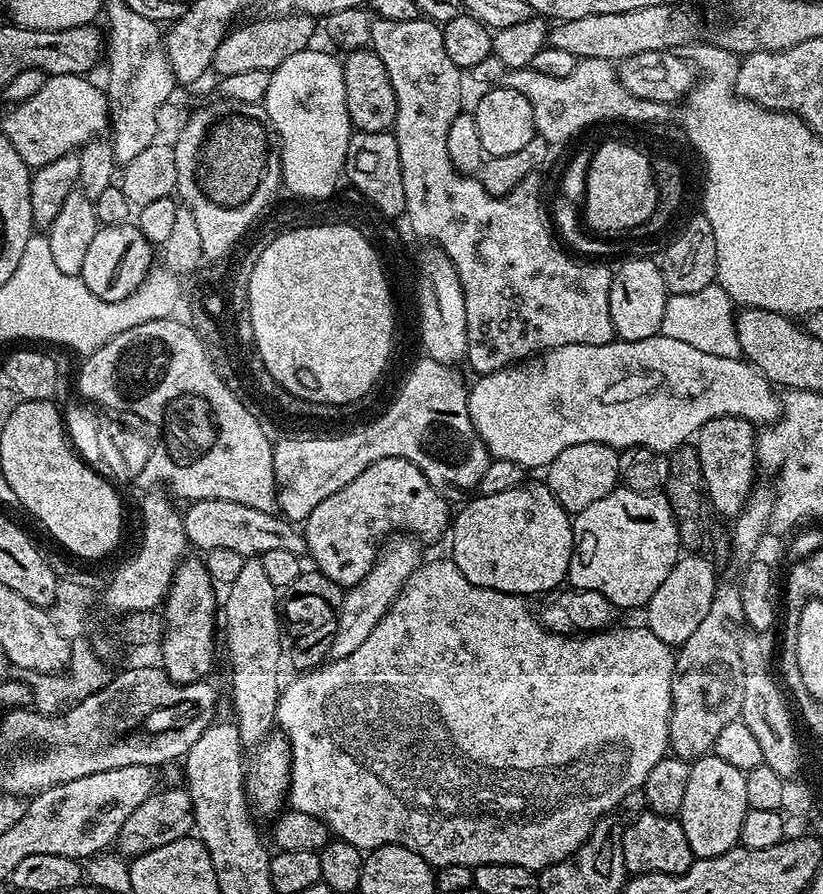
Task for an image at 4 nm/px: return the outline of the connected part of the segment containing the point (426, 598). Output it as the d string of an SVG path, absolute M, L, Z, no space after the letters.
M451 558L444 560L432 560L421 563L416 572L409 578L408 583L403 588L402 593L393 602L392 607L385 614L381 621L375 626L373 633L366 638L366 642L359 646L354 654L349 654L346 658L328 660L320 664L319 667L305 671L297 680L292 680L283 685L280 701L276 704L276 721L279 731L288 738L288 745L292 751L292 781L288 784L287 803L295 811L302 814L310 814L318 818L322 823L327 824L328 831L333 837L350 842L358 846L361 850L371 850L381 848L387 844L401 844L414 854L435 866L437 869L450 866L451 864L467 864L475 866L486 862L506 862L507 864L517 864L526 866L533 870L548 868L551 864L557 864L559 860L565 860L571 852L576 852L582 842L592 832L593 826L601 816L609 815L630 794L635 788L643 788L646 782L646 774L658 766L658 762L664 756L669 755L668 731L670 730L670 710L672 709L672 675L676 669L676 658L673 645L662 642L662 638L654 638L654 634L647 626L640 628L620 628L615 630L593 631L591 634L571 634L560 635L549 632L539 621L537 613L532 610L531 604L525 597L513 596L511 592L499 592L490 590L482 586L474 586L458 570L458 566Z

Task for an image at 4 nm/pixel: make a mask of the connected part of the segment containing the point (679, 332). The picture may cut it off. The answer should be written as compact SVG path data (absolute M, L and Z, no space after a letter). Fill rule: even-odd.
M713 282L706 290L694 290L694 294L669 295L662 310L659 335L687 342L706 354L718 354L718 358L741 359L738 336L736 334L737 309L719 283Z

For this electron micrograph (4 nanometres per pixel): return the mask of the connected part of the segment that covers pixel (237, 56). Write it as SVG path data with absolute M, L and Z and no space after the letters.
M270 16L259 19L245 28L233 27L218 46L218 50L214 50L211 71L217 72L217 77L243 74L249 70L271 73L273 68L286 62L290 54L298 54L303 48L309 47L313 43L312 35L318 32L317 21L310 16Z

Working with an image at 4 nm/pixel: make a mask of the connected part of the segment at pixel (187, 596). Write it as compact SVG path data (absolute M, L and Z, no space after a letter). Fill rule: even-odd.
M185 558L176 567L172 584L162 605L163 639L158 644L159 663L176 684L203 681L218 650L218 596L206 566L199 559Z

